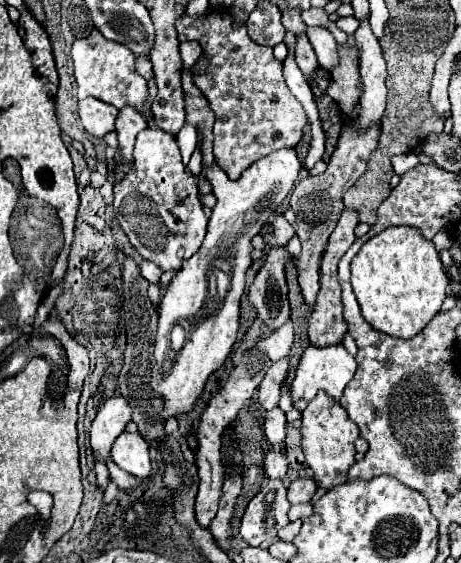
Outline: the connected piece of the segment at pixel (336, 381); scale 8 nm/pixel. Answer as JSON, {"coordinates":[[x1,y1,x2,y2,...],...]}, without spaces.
{"coordinates":[[309,344,309,348,301,356,299,368,297,368,293,384,291,384,293,402,297,402,301,398,309,402,315,398,315,394,319,390,325,390,329,396,339,400,343,394,343,388,353,378,353,374,355,374,355,356,349,354,343,344,333,344,333,346,325,346,325,348,317,348,317,346]]}

